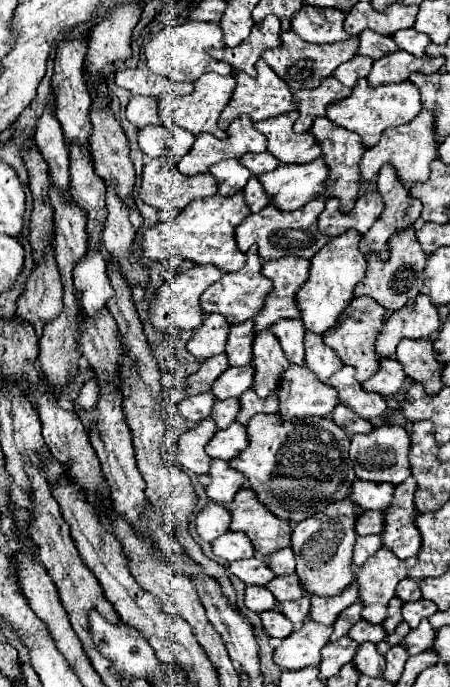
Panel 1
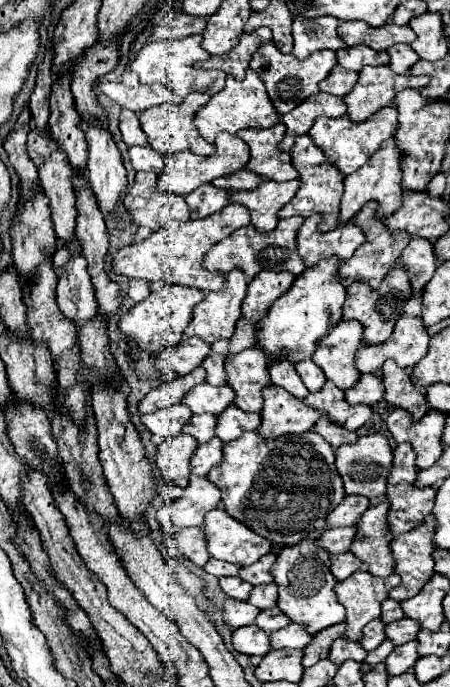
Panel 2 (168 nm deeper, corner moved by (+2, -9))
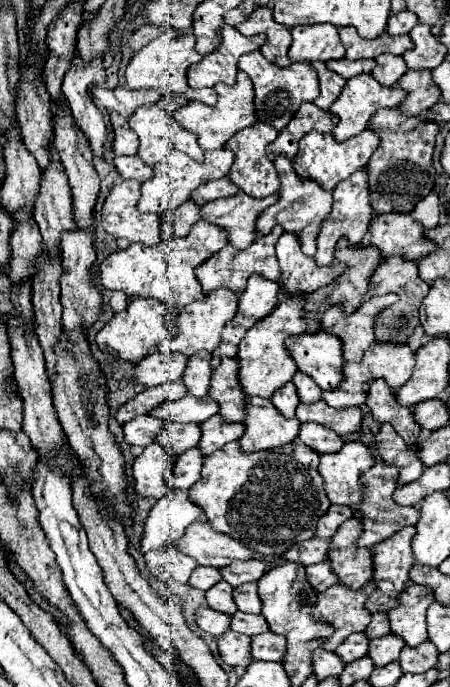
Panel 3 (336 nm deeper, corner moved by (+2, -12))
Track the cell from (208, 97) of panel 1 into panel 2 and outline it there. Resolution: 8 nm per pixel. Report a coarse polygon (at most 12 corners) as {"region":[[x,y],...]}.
{"region":[[189,93],[139,115],[149,147],[161,155],[183,149],[211,155],[193,113],[211,97]]}

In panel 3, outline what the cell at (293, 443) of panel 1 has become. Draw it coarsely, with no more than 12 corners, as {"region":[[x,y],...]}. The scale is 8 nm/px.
{"region":[[237,442],[175,460],[217,532],[273,568],[331,506],[321,454]]}

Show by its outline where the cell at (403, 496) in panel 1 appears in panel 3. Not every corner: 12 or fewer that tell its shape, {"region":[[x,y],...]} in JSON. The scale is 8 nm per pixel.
{"region":[[361,518],[333,536],[329,560],[341,584],[353,590],[373,580],[369,548],[357,548]]}

